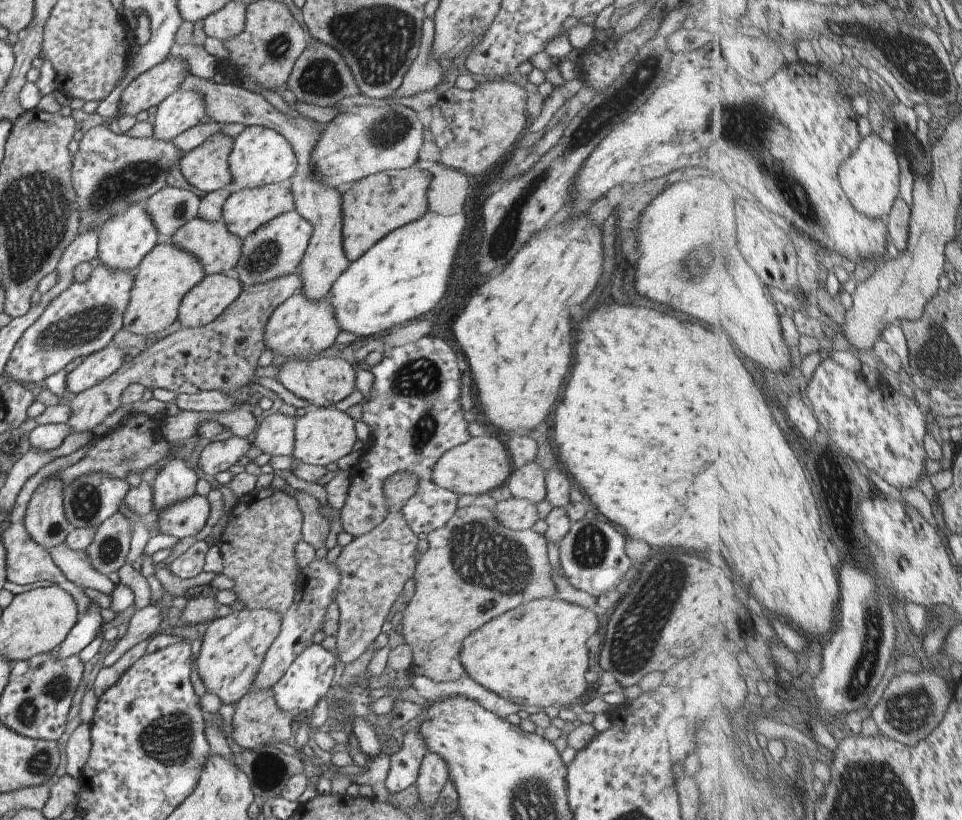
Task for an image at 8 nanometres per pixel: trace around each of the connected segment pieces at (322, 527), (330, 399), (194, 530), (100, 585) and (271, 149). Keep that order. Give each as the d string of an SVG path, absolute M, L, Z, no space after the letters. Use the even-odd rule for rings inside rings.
M303 491L298 492L295 499L304 514L303 541L318 550L324 546L330 532L328 518L322 514L322 504Z
M324 356L323 358L312 358L310 361L295 361L286 359L276 362L278 365L278 376L276 380L287 388L298 398L312 404L312 408L335 408L336 404L344 400L355 389L354 364L344 359Z
M194 495L192 500L184 500L184 504L172 504L164 512L156 514L154 531L151 535L158 533L186 538L196 536L204 528L210 514L210 504L204 496ZM165 521L167 521L166 524Z
M58 544L52 548L52 560L56 566L62 570L64 576L74 582L76 586L84 588L93 588L99 592L110 595L114 592L114 584L108 576L100 574L98 570L92 570L92 562L88 560L88 554L83 550L72 550L67 544Z
M249 125L234 139L233 152L229 155L228 164L232 172L231 191L241 191L244 188L258 188L267 184L289 183L289 178L294 176L298 166L298 158L288 141L284 141L281 133L270 127Z

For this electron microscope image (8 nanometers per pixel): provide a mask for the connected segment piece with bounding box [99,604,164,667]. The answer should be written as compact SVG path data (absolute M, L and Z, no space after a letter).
M154 604L136 610L130 618L126 634L119 640L113 650L102 658L99 666L112 666L138 642L143 642L146 638L152 636L155 631L158 631L163 617L160 608L154 606Z

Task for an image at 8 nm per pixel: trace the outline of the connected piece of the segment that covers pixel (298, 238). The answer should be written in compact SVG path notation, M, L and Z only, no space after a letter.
M297 210L285 212L266 222L257 231L250 232L242 242L242 254L233 275L240 281L242 290L278 280L280 276L290 276L297 272L302 257L308 248L313 226L298 214Z

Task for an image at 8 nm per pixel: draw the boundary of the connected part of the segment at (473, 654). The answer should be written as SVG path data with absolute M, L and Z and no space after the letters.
M557 596L532 600L466 636L460 662L474 682L520 707L578 707L588 685L584 677L590 666L588 638L599 626L599 618L590 608Z

